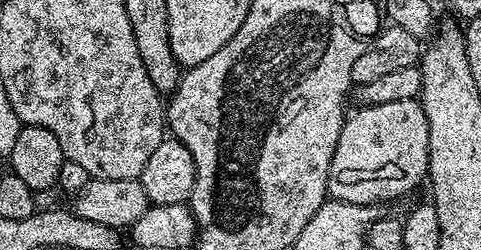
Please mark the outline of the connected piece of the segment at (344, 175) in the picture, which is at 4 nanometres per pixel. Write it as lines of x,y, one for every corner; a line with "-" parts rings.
418,99
359,106
357,110
355,115
347,114
340,129
340,141
336,141
336,153
332,153
326,186
329,198
369,207
390,203
427,178
428,117
424,117

